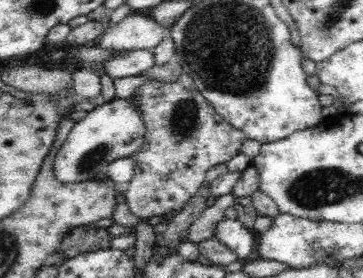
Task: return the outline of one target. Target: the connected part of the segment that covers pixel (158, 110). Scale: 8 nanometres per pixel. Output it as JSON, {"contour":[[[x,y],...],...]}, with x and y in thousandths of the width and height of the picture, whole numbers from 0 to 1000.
{"contour":[[[413,288],[358,349],[402,457],[397,522],[366,554],[369,633],[342,673],[358,763],[410,788],[501,748],[559,665],[584,597],[645,568],[680,504],[667,464],[639,446],[534,317],[507,317],[490,291]]]}

